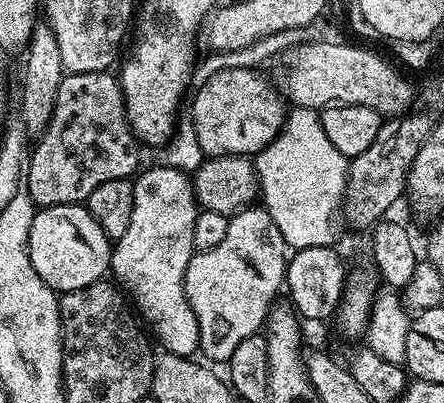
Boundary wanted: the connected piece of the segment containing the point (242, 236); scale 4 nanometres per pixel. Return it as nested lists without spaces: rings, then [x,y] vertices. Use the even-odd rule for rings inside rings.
[[[261,205],[243,207],[228,218],[228,230],[224,232],[224,241],[213,249],[199,251],[188,261],[188,269],[184,277],[184,289],[188,297],[188,305],[192,313],[196,313],[198,326],[198,351],[206,354],[207,360],[215,364],[225,364],[232,357],[236,345],[244,341],[244,337],[252,337],[263,330],[274,299],[284,287],[288,248],[280,229],[276,229],[276,221]]]

